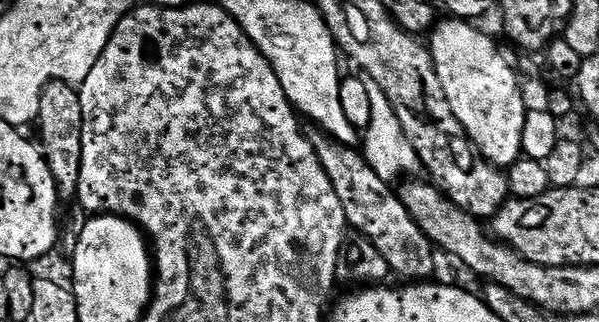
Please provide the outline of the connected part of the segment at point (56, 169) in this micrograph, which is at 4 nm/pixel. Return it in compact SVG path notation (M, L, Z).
M50 81L41 95L37 127L39 127L38 140L41 142L43 158L46 159L49 171L59 187L60 198L74 198L79 192L81 179L81 135L83 134L83 112L78 88L63 81Z

